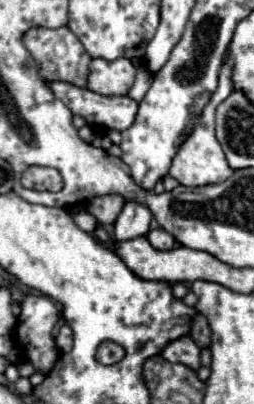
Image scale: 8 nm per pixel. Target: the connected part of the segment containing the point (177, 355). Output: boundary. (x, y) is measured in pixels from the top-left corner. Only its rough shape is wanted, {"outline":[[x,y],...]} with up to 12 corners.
{"outline":[[189,338],[171,342],[163,354],[191,370],[201,366],[201,348]]}

